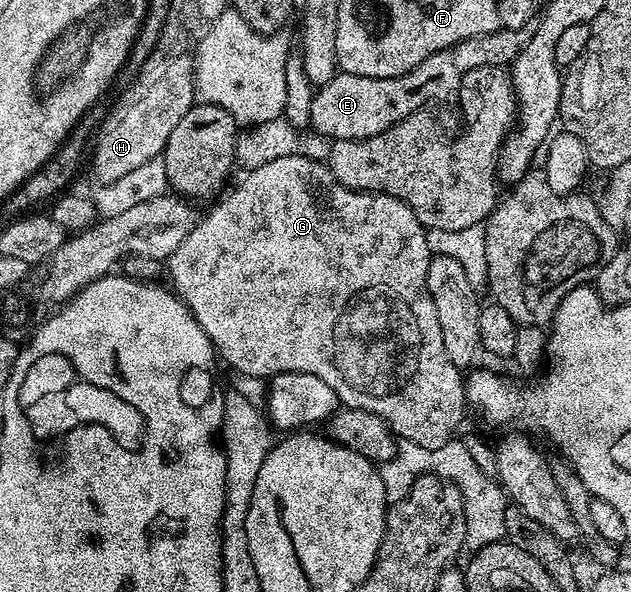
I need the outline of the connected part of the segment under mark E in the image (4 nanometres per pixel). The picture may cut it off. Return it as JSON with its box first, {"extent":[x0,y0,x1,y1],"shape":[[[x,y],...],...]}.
{"extent":[310,24,536,140],"shape":[[[536,24],[522,27],[500,27],[490,35],[476,35],[438,51],[411,72],[398,78],[363,78],[361,75],[338,72],[330,82],[321,85],[312,97],[310,108],[311,129],[329,140],[368,140],[384,133],[410,114],[435,103],[446,104],[459,97],[461,80],[470,70],[478,67],[511,65],[517,54],[534,36]]]}

